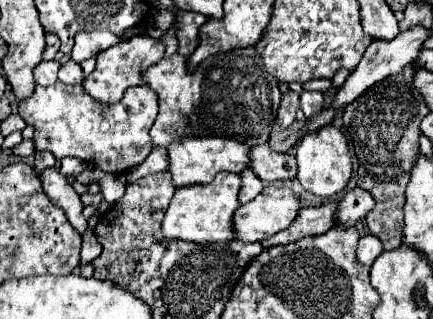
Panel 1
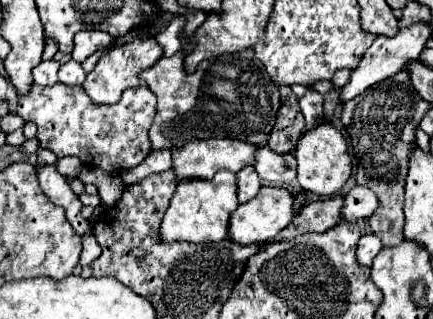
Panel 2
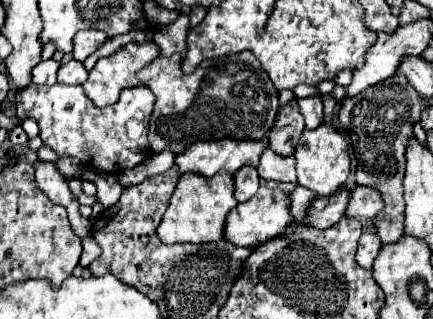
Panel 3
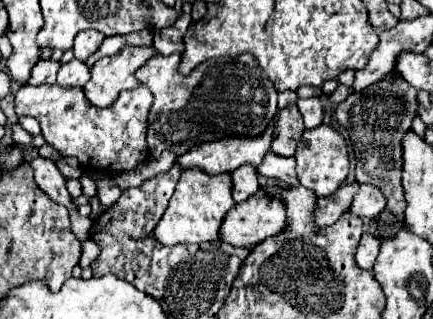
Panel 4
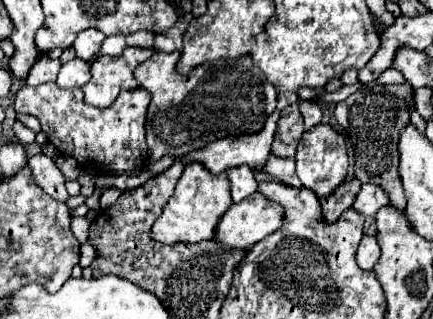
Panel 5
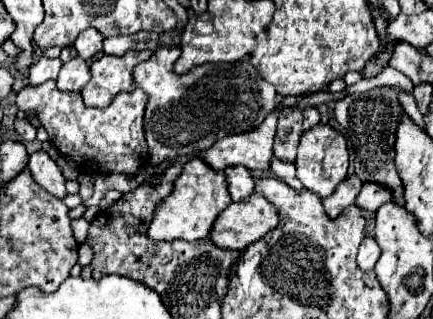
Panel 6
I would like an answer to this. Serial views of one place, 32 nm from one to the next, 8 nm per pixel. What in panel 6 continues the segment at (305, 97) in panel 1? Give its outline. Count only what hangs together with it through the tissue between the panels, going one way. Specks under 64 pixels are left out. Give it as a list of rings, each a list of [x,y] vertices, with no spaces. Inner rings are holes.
[[[308,106],[304,108],[304,130],[316,126],[320,122],[320,112],[316,106]]]

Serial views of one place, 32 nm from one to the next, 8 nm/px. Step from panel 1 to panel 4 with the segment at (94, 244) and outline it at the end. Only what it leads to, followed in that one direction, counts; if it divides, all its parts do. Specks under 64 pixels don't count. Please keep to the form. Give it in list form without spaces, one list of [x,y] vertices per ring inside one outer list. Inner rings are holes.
[[[90,238],[84,240],[84,242],[82,242],[82,258],[80,258],[80,266],[82,266],[82,268],[88,268],[88,266],[92,264],[92,260],[98,258],[98,254],[100,254],[100,248],[98,248]]]

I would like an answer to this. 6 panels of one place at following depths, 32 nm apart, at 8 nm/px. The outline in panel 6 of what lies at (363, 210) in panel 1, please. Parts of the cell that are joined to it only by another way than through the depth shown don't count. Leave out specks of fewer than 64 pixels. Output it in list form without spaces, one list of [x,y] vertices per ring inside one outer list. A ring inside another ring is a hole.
[[[366,182],[356,198],[356,206],[368,214],[374,214],[382,204],[386,204],[390,200],[392,200],[392,194],[388,188],[380,186],[380,184]]]

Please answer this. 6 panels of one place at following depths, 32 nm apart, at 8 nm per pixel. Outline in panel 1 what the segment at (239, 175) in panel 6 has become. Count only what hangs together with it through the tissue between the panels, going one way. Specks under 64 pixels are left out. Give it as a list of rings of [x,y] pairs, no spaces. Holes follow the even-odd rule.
[[[246,168],[246,170],[240,174],[240,178],[242,178],[240,204],[248,204],[250,200],[254,200],[254,198],[256,198],[256,196],[262,192],[264,184],[262,184],[262,180],[258,180],[258,178],[254,176],[254,172],[252,172],[250,168]]]

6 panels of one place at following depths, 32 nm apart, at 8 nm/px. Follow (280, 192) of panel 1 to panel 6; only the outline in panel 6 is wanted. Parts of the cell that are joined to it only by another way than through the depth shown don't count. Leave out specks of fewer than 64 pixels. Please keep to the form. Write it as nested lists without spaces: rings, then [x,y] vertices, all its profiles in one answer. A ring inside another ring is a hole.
[[[260,194],[230,204],[216,220],[210,240],[220,248],[244,250],[248,244],[264,238],[280,222],[276,206]]]

